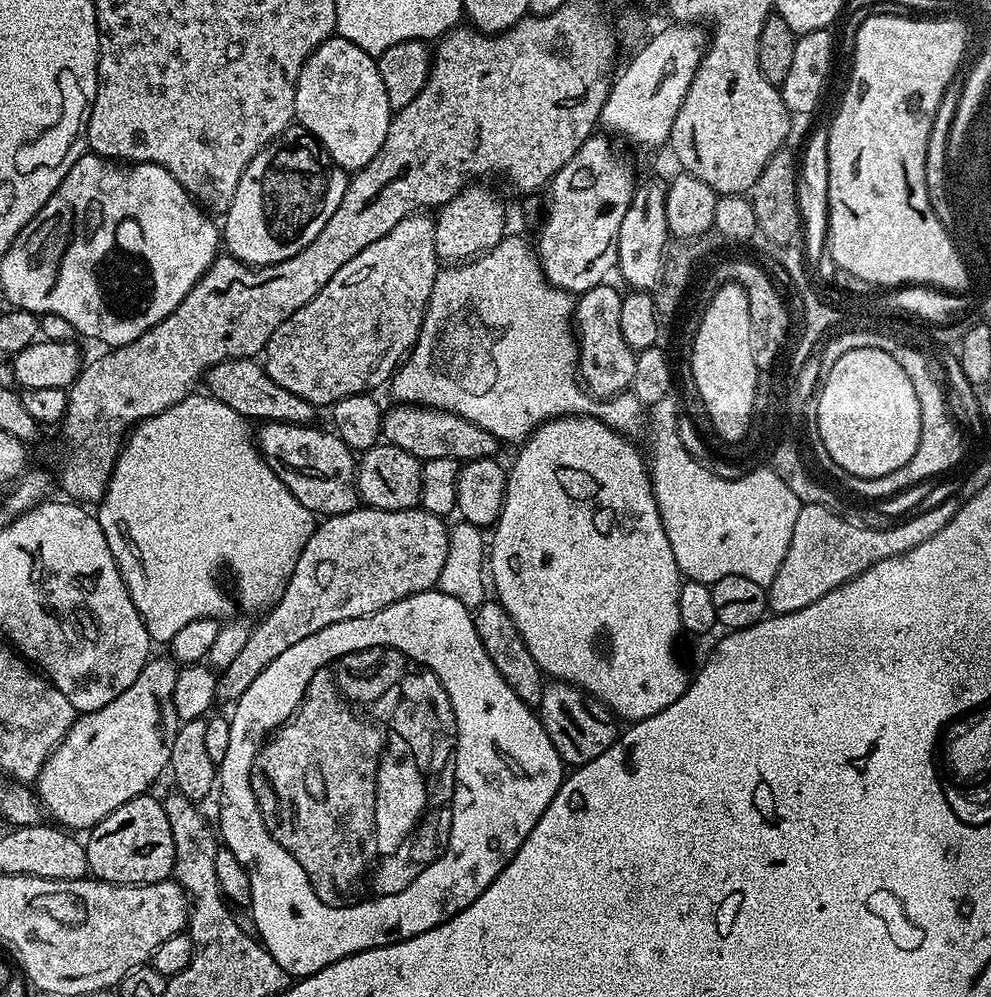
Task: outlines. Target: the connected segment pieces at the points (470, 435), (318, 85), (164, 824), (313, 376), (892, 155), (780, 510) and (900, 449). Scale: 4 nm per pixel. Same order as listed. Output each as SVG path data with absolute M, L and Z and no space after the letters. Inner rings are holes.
M403 402L391 405L392 408L384 412L383 420L383 439L390 444L398 446L402 450L406 450L411 456L417 457L420 461L426 461L430 458L450 458L451 460L459 460L467 462L469 460L481 460L487 456L495 457L496 451L502 448L501 441L497 440L494 434L490 434L486 430L482 430L482 426L478 426L474 422L470 422L466 418L462 418L453 412L447 412L441 408L426 407L424 405L406 404Z
M335 34L306 58L302 74L298 74L294 106L295 123L328 151L333 162L352 174L365 168L382 150L394 115L377 57Z
M152 794L135 796L130 802L118 806L118 810L95 824L87 836L84 849L88 855L88 871L95 879L105 880L108 884L153 884L173 875L176 859L174 834L170 834L170 818L163 803L159 799L155 800Z
M424 212L404 217L390 234L370 243L339 268L318 294L278 326L264 351L268 376L280 386L322 408L344 397L387 385L416 344L425 310L440 269L434 243L435 219Z
M900 14L904 16L868 16L860 24L860 29L856 32L856 45L852 48L852 73L848 76L848 85L844 88L844 97L840 100L840 109L836 112L836 117L832 120L832 125L826 128L828 133L828 161L830 162L830 186L828 187L828 242L827 247L830 249L830 260L832 260L837 269L848 271L852 275L856 275L866 282L881 286L907 286L907 285L925 285L934 289L947 290L950 293L959 293L964 287L969 287L970 275L966 273L964 268L960 268L960 264L952 256L951 249L946 247L944 241L944 226L938 218L938 214L931 206L930 198L927 194L927 182L924 176L924 140L928 140L928 124L932 124L932 112L936 112L936 102L940 93L947 91L946 76L952 76L952 68L956 68L956 60L960 60L960 52L969 50L970 42L968 42L968 31L966 24L919 24L919 22L908 14Z
M672 398L659 400L651 405L649 412L652 413L648 416L648 475L652 477L658 514L666 530L666 538L670 538L674 562L678 562L681 573L687 579L709 586L727 576L745 576L750 578L750 582L765 586L772 584L774 574L778 574L778 566L782 566L782 558L786 558L786 550L790 550L790 534L794 534L794 521L798 518L792 490L776 471L768 467L753 467L737 480L718 477L711 467L692 457L682 444L679 437L680 416Z
M850 350L842 358L834 360L830 371L824 372L818 395L817 428L821 436L825 454L842 470L863 479L881 478L894 470L906 466L918 450L920 437L920 411L918 398L914 395L914 385L906 378L906 370L890 358L889 352L882 350Z

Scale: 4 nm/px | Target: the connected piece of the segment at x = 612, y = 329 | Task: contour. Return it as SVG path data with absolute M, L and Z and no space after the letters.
M605 282L583 293L574 304L574 331L578 341L578 376L593 397L611 398L633 387L637 353L622 338L622 292Z

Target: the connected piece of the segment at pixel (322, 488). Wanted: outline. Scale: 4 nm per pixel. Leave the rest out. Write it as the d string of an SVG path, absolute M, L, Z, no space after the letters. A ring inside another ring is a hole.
M261 423L258 428L260 455L306 510L320 518L346 514L361 503L360 492L356 489L357 457L335 431L323 432L316 427Z

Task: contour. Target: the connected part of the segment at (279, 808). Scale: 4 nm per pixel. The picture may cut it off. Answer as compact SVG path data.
M429 590L407 596L369 616L350 618L346 622L334 622L334 626L326 626L318 630L318 634L310 634L310 638L302 638L302 642L294 642L290 650L282 650L282 654L278 654L278 658L274 658L274 662L270 662L270 666L266 666L266 670L262 670L262 674L258 674L258 678L254 678L254 682L246 686L246 694L236 699L233 708L236 709L230 712L230 747L226 750L226 758L222 758L222 762L218 765L218 796L220 792L218 836L223 847L229 848L234 858L238 858L238 862L242 862L242 866L248 871L252 895L250 911L252 911L252 920L256 923L255 935L263 944L264 949L272 955L274 962L278 962L278 966L282 966L282 970L286 970L292 978L313 976L318 970L347 956L353 956L371 948L381 948L387 944L398 944L418 934L426 934L426 930L434 930L442 922L466 910L470 902L474 902L478 894L482 894L486 886L490 886L490 882L494 882L494 878L502 874L502 870L512 861L514 854L518 854L530 830L538 826L538 818L546 814L546 806L550 806L554 794L558 794L566 775L566 765L560 759L558 750L554 750L554 742L550 742L550 734L546 734L533 705L522 702L522 698L518 698L518 694L514 694L514 690L506 686L494 662L490 662L490 654L486 654L486 646L482 646L482 638L478 638L473 613L465 604L458 602L458 598L450 598L450 594L439 590Z

